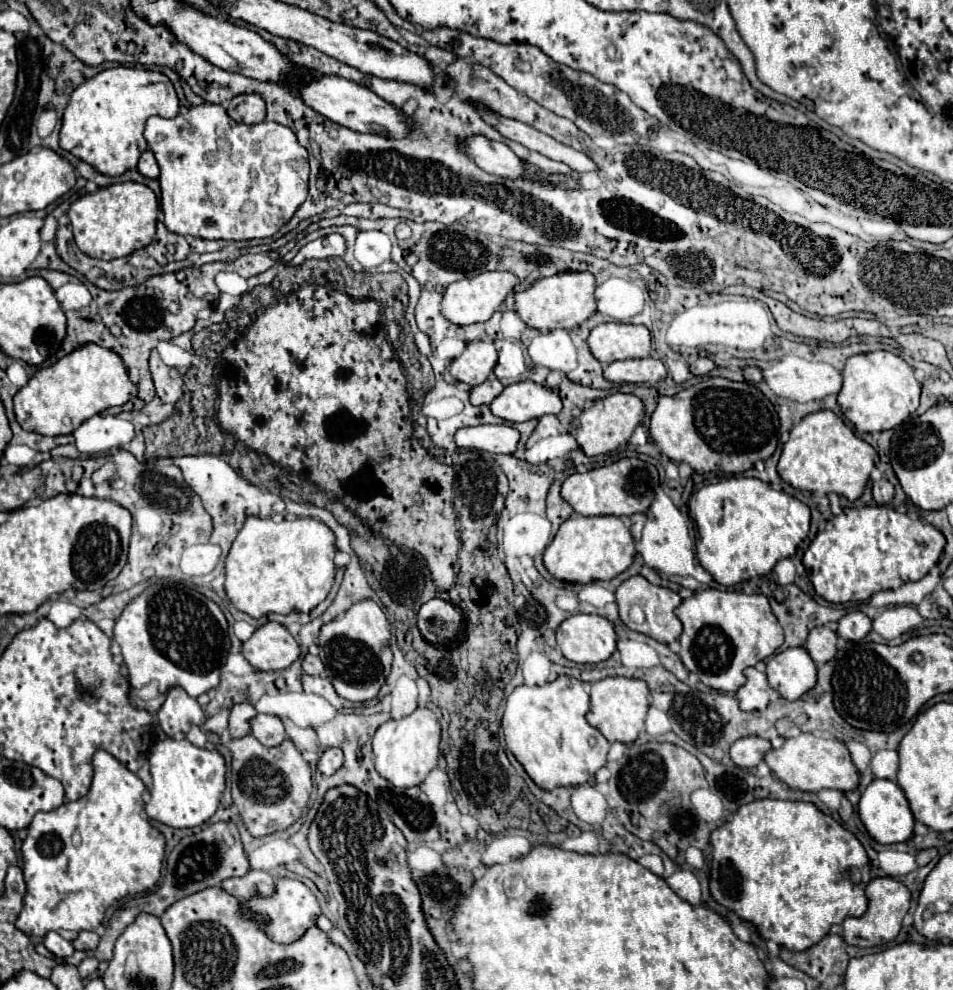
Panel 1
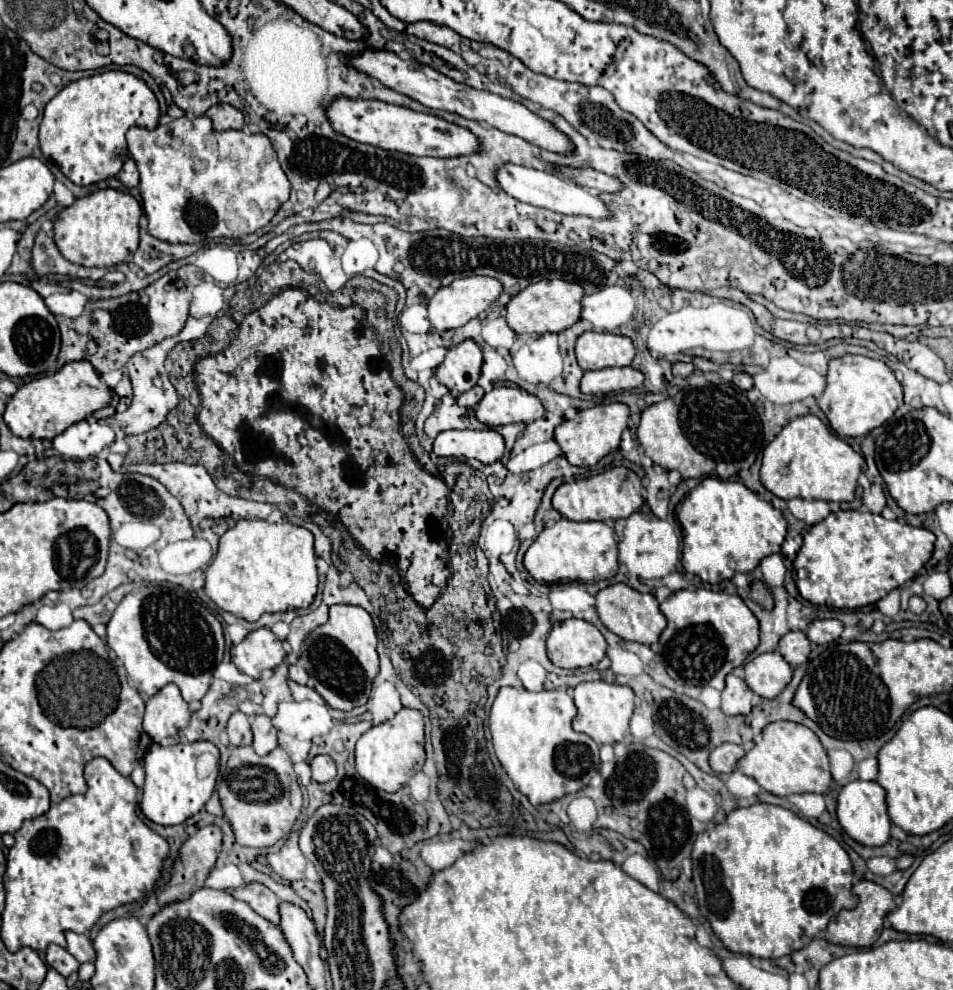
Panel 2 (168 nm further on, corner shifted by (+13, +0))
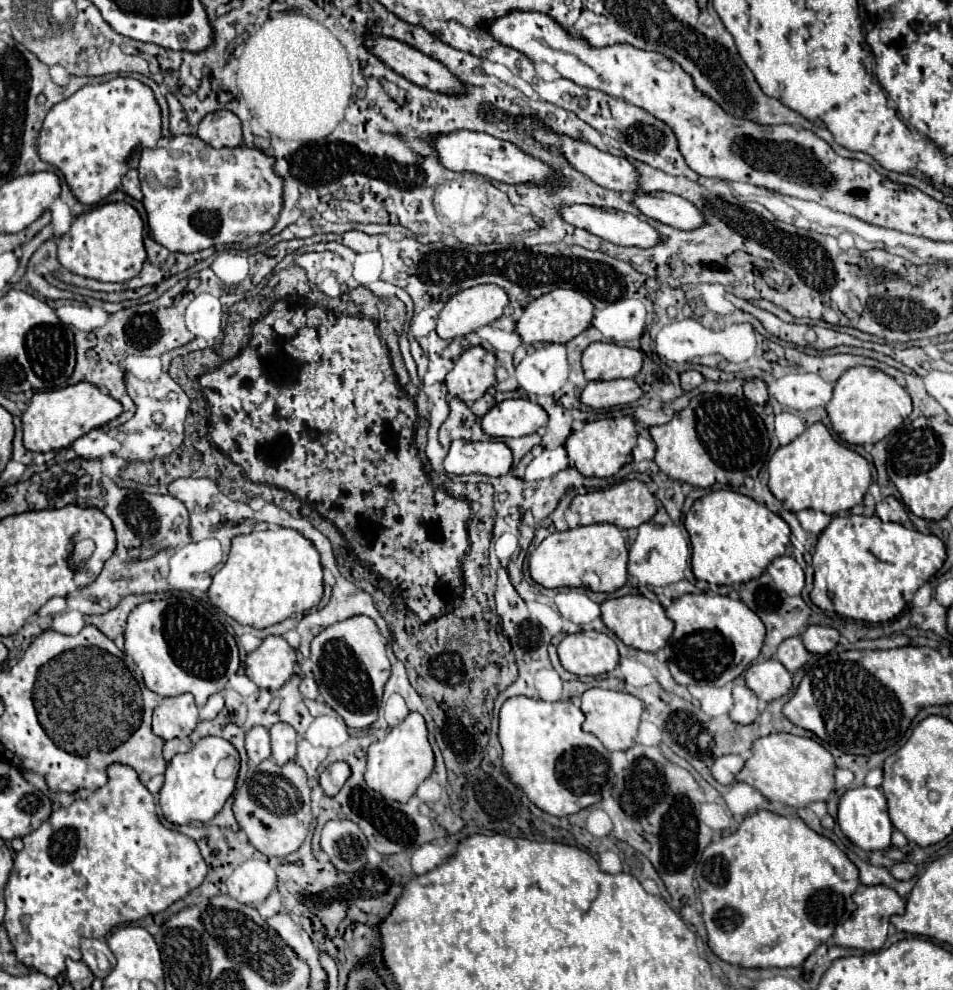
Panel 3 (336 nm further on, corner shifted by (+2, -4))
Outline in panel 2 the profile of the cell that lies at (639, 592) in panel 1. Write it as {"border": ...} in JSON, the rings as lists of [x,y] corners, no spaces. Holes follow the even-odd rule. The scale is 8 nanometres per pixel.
{"border":[[[622,582],[606,586],[596,594],[596,610],[598,610],[602,624],[610,632],[620,636],[622,640],[634,640],[640,644],[654,644],[660,638],[662,630],[666,628],[666,618],[658,608],[656,596],[654,594],[642,594],[642,592],[630,588]]]}

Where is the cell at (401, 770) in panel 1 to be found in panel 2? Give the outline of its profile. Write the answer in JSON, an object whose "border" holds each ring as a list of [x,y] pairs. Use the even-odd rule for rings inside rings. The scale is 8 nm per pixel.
{"border":[[[402,708],[392,720],[372,726],[356,742],[356,770],[378,790],[396,792],[424,766],[424,716],[418,710]]]}

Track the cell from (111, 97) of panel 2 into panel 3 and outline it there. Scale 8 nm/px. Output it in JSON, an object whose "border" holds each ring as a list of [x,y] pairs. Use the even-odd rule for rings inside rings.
{"border":[[[113,78],[101,84],[87,84],[73,96],[55,104],[39,132],[39,158],[59,168],[81,204],[99,204],[111,192],[121,188],[121,178],[139,164],[139,152],[143,148],[155,148],[161,138],[161,110],[149,86],[135,78]]]}

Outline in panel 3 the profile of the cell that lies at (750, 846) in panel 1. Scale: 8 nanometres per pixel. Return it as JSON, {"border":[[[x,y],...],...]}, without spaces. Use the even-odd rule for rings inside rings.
{"border":[[[761,810],[761,812],[755,812],[751,816],[747,816],[739,830],[733,832],[731,836],[725,836],[721,838],[719,842],[713,842],[709,844],[703,854],[701,854],[701,860],[697,864],[697,870],[695,870],[695,880],[699,882],[699,890],[701,890],[701,904],[703,904],[703,922],[705,922],[705,928],[707,928],[707,944],[709,948],[723,960],[723,962],[729,962],[729,964],[735,964],[735,966],[741,966],[741,968],[797,968],[805,962],[805,958],[823,942],[827,942],[837,924],[847,920],[853,910],[857,908],[855,902],[851,900],[851,896],[855,894],[857,886],[859,886],[859,870],[857,866],[825,836],[813,832],[799,816],[779,816],[779,814],[773,814],[773,812],[767,812],[767,810]]]}

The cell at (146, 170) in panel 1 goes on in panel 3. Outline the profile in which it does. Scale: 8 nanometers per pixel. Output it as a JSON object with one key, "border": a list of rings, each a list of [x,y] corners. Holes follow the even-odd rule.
{"border":[[[129,170],[125,176],[123,176],[123,188],[121,188],[127,196],[135,198],[135,200],[141,200],[143,194],[141,194],[141,188],[139,188],[139,178],[137,178],[137,170]]]}

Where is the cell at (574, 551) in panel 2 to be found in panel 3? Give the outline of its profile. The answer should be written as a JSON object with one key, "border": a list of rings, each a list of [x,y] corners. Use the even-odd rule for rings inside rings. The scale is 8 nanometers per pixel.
{"border":[[[613,524],[577,526],[573,530],[549,534],[529,556],[531,578],[545,588],[581,586],[581,576],[595,572],[601,578],[601,592],[615,592],[627,580],[627,542],[621,530]]]}

